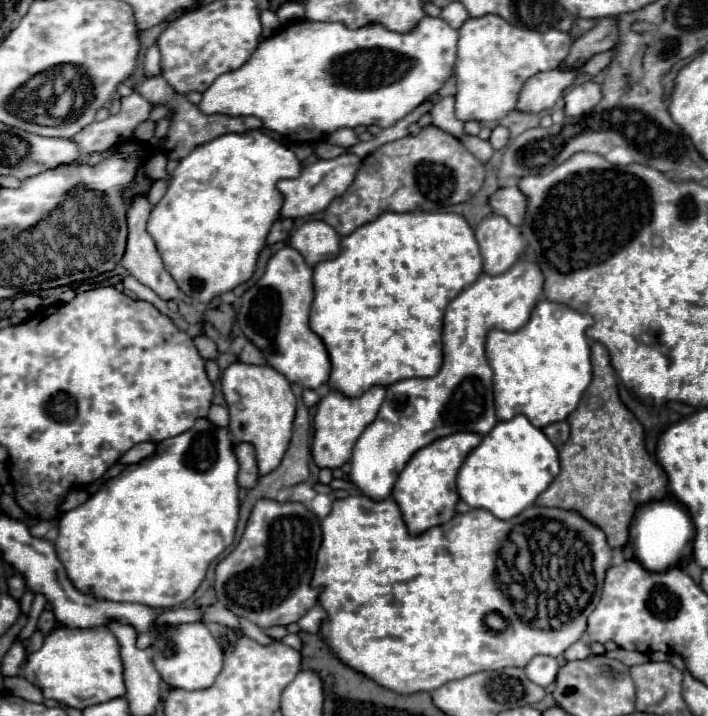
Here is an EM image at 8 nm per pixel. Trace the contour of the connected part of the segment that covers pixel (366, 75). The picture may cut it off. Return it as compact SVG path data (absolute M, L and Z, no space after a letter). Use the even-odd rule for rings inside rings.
M429 15L423 17L411 33L393 33L381 25L347 29L343 23L299 21L295 25L285 25L271 37L265 37L241 69L215 79L203 93L199 109L207 115L221 113L259 117L265 129L286 137L293 135L297 143L321 141L343 127L391 127L421 101L429 99L451 77L457 39L457 29L443 19L433 19Z

